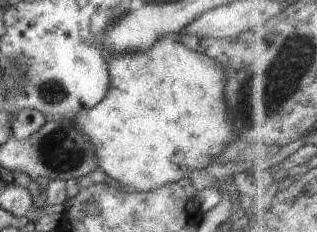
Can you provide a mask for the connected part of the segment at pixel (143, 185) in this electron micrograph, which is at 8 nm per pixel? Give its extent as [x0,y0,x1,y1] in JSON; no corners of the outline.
[69,38,235,191]

